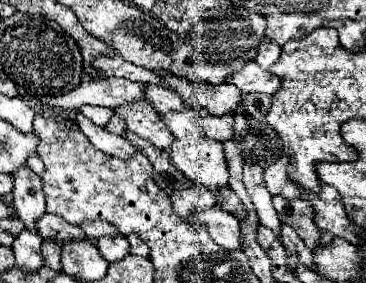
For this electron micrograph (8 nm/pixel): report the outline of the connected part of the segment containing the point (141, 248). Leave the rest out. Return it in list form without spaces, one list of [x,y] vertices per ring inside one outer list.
[[[127,236],[127,240],[129,240],[129,244],[131,244],[131,248],[129,248],[129,252],[131,254],[135,254],[135,256],[143,256],[143,258],[147,258],[149,256],[149,246],[141,240],[141,238],[137,238],[137,236]]]

